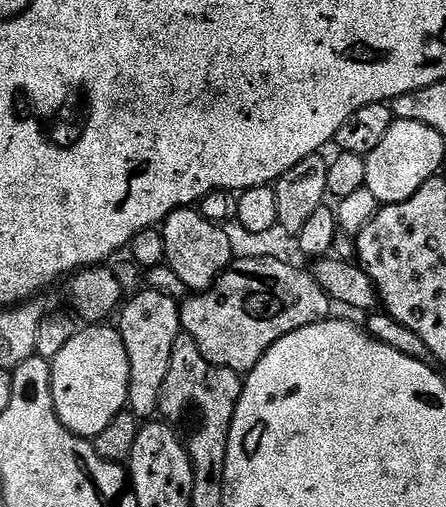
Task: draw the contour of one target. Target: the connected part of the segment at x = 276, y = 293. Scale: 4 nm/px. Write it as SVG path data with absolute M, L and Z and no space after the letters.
M246 258L237 260L234 267L221 273L218 280L209 289L189 296L180 305L180 328L198 343L202 355L210 363L223 369L247 375L286 335L298 331L302 327L316 325L319 321L329 320L331 309L334 309L332 298L326 295L324 288L317 283L311 272L298 269L295 264L280 262L274 258Z

